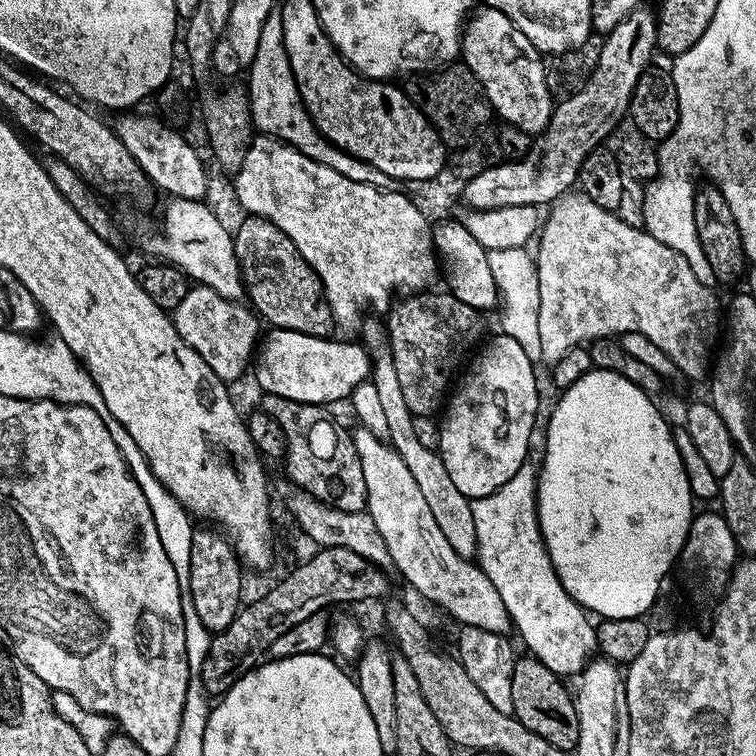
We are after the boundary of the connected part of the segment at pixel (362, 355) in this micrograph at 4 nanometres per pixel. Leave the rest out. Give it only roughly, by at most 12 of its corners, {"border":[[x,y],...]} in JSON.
{"border":[[271,327],[265,395],[329,406],[369,379],[361,343]]}

